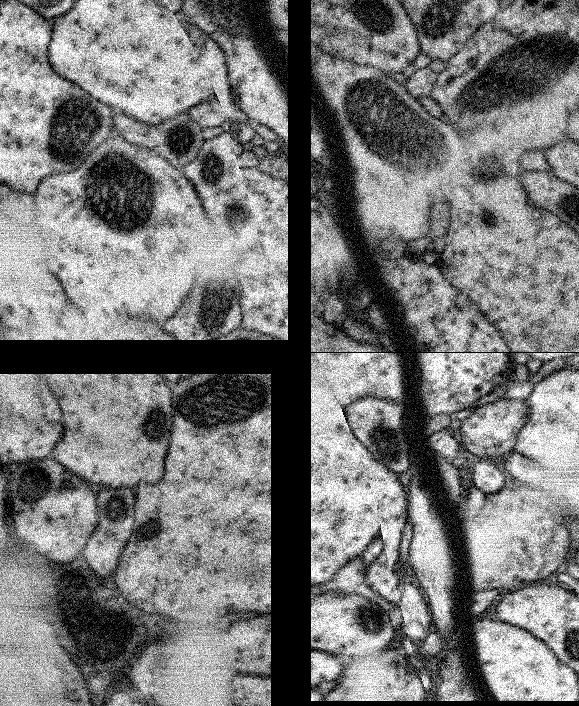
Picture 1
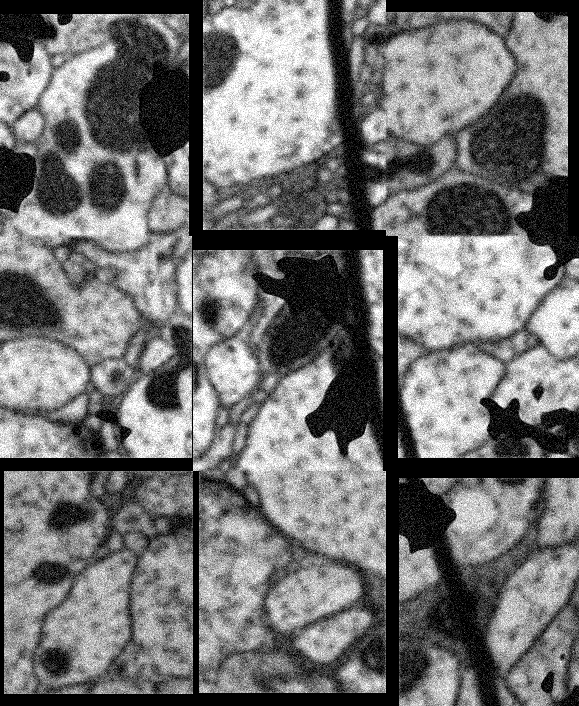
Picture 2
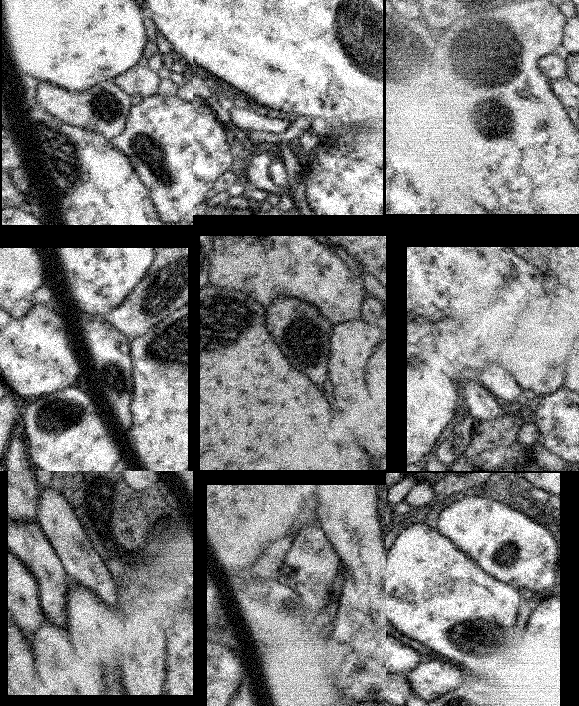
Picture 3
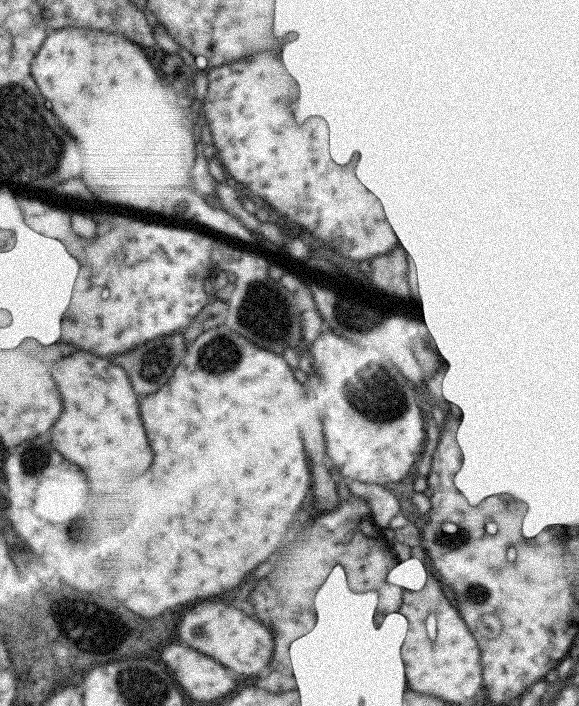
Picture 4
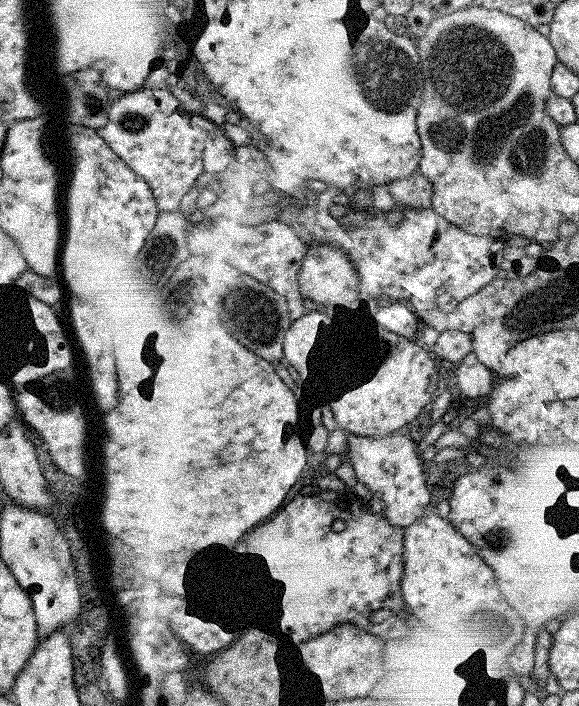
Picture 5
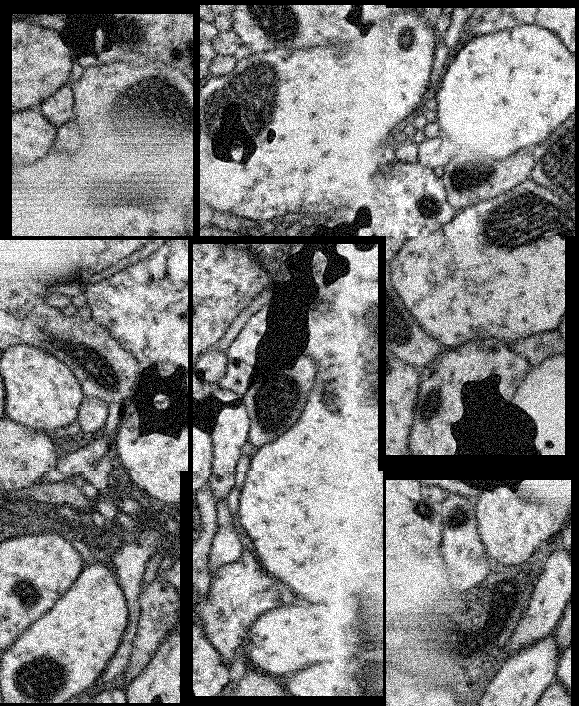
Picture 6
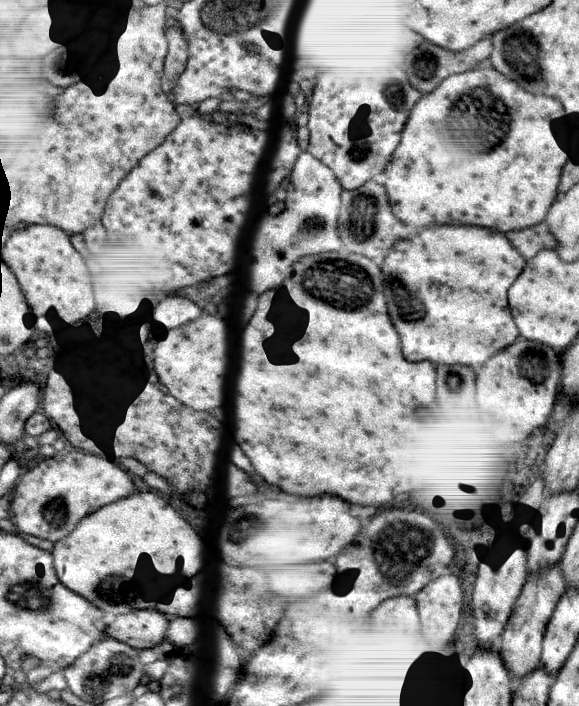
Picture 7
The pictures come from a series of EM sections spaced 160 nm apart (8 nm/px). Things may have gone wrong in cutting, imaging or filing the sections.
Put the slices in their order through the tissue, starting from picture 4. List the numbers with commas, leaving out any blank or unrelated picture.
4, 2, 5, 6, 3, 1, 7

